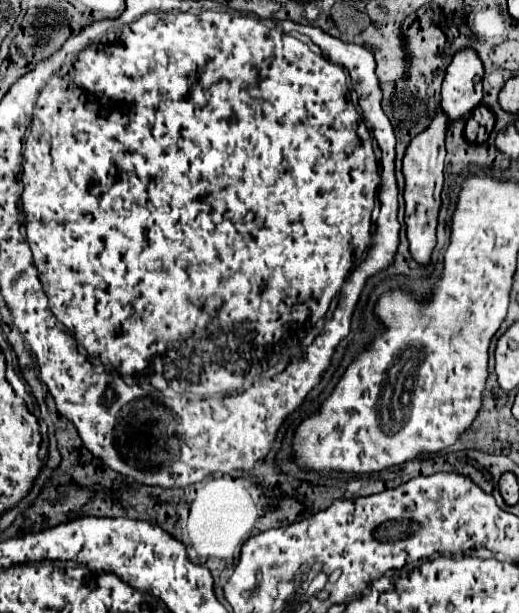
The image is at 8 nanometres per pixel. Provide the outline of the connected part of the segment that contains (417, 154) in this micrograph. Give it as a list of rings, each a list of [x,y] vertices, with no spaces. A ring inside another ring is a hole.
[[[439,112],[429,130],[413,138],[407,146],[403,158],[403,176],[405,176],[405,224],[409,252],[419,266],[427,266],[437,244],[437,218],[441,210],[441,190],[443,190],[443,160],[445,160],[445,116]]]

